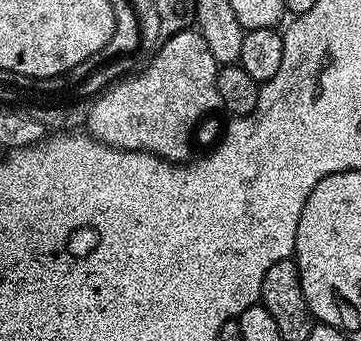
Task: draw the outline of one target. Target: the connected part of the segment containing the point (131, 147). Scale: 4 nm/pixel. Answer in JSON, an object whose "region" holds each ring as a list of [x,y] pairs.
{"region":[[[198,30],[177,33],[148,60],[151,61],[144,72],[139,72],[128,80],[120,79],[94,97],[86,127],[90,135],[106,144],[108,148],[123,148],[126,152],[152,152],[154,156],[159,156],[163,160],[186,161],[191,148],[191,131],[194,130],[195,123],[206,112],[220,107],[217,74],[221,65],[214,60],[212,51],[206,46],[205,38]]]}

